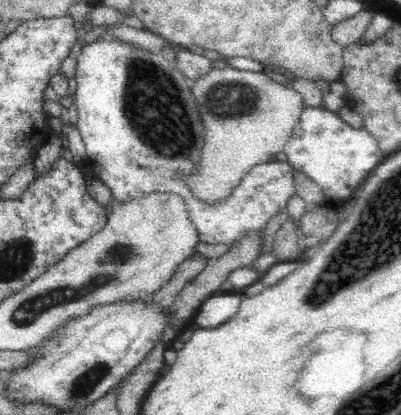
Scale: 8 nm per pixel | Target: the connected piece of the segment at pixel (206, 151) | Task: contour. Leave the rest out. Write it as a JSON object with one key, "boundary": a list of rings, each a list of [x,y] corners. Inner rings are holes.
{"boundary":[[[234,68],[208,70],[202,75],[202,84],[188,86],[198,105],[206,132],[206,146],[202,148],[200,172],[177,176],[194,176],[188,178],[188,184],[196,198],[202,198],[204,202],[220,201],[239,185],[248,170],[267,163],[283,151],[300,120],[304,101],[290,85],[276,84],[262,72],[244,72]]]}

